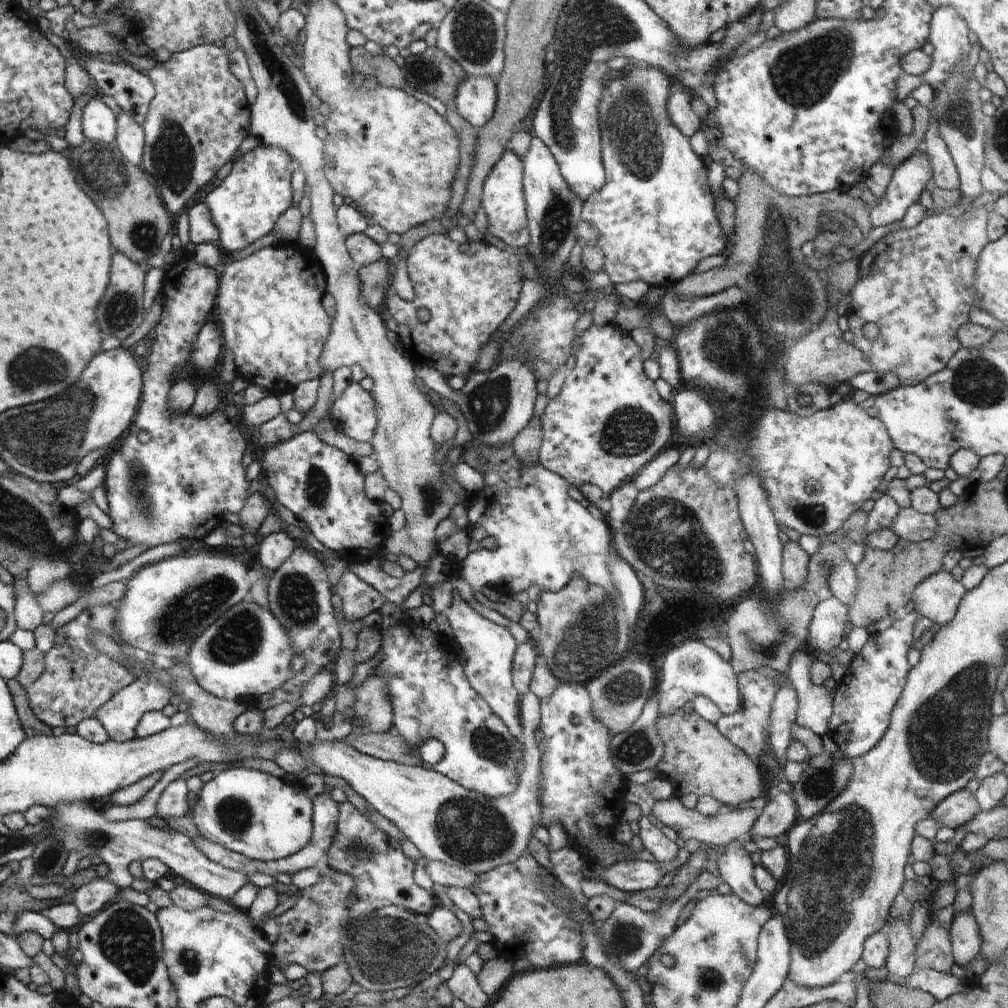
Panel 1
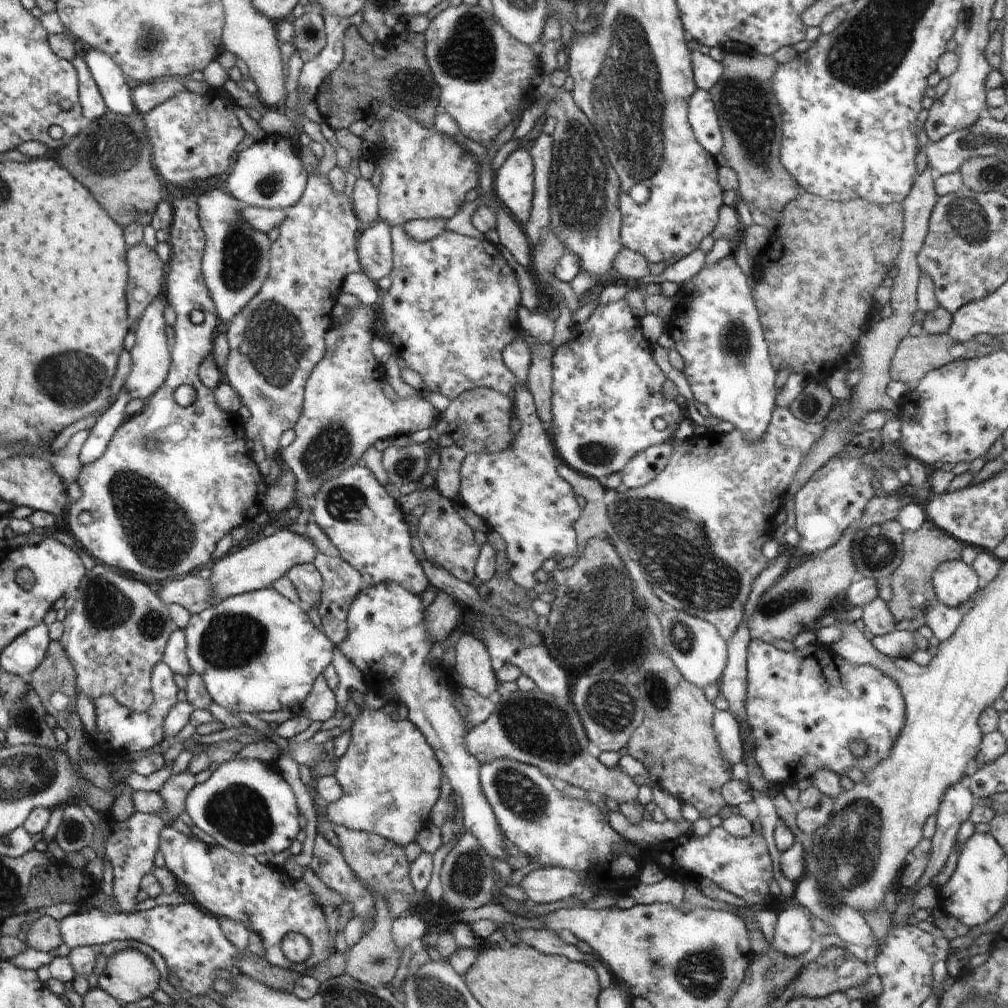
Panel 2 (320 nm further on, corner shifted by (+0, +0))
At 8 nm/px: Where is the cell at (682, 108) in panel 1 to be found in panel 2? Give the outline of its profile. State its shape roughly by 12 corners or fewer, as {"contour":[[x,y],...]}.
{"contour":[[709,92],[689,100],[698,142],[716,156],[723,136]]}

